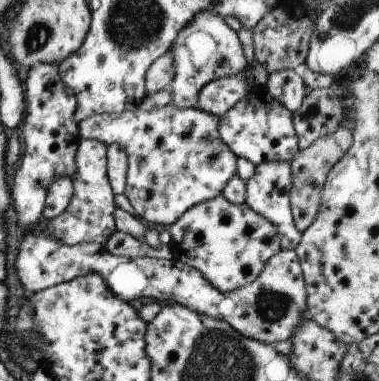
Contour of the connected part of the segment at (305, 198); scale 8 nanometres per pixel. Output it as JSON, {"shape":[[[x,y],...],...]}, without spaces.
{"shape":[[[340,126],[330,136],[315,140],[308,148],[301,150],[291,161],[292,186],[289,192],[291,211],[295,220],[296,228],[303,233],[313,223],[319,211],[321,192],[323,191],[327,174],[332,167],[346,154],[352,146],[352,130]]]}

